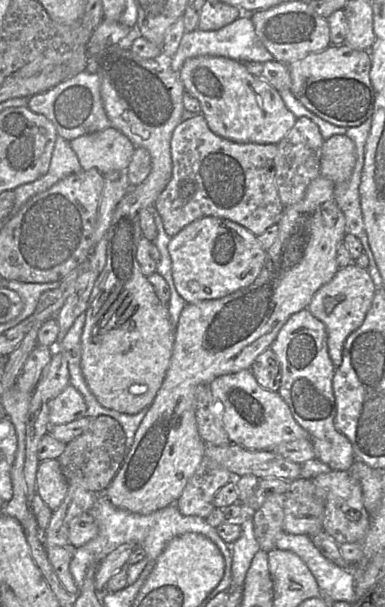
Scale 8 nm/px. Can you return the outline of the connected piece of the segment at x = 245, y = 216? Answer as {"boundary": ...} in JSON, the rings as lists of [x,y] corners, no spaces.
{"boundary":[[[198,114],[190,119],[182,120],[182,122],[178,124],[174,129],[170,140],[170,153],[172,158],[171,179],[154,203],[154,209],[156,210],[156,212],[158,213],[158,215],[162,220],[162,224],[166,234],[169,237],[173,237],[176,234],[178,234],[188,224],[192,223],[197,219],[207,216],[218,217],[238,223],[239,225],[245,227],[247,230],[249,230],[257,237],[261,236],[272,225],[277,224],[278,219],[280,218],[285,208],[279,197],[279,193],[275,182],[275,157],[277,155],[277,150],[278,150],[277,144],[237,143],[222,138],[210,130],[202,114]]]}

